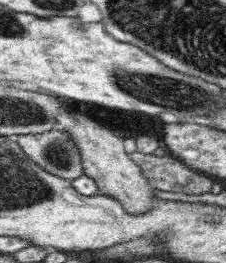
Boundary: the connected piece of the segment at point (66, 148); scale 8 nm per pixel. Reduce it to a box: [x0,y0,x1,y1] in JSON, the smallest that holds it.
[16,130,83,181]

